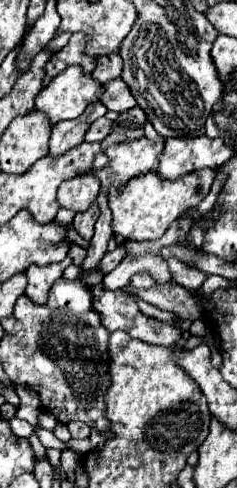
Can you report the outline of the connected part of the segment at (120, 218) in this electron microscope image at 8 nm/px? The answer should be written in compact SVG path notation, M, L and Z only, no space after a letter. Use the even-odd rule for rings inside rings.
M193 171L191 175L185 175L183 179L177 181L167 181L155 172L139 175L139 177L131 177L121 191L111 189L107 199L109 199L109 207L113 211L113 221L111 221L111 229L115 235L123 237L123 239L131 239L131 241L147 241L147 239L159 239L167 227L179 217L183 215L187 209L195 207L205 195L207 195L207 185L203 181L205 175L211 175L211 171ZM197 187L203 187L201 193L197 193Z

